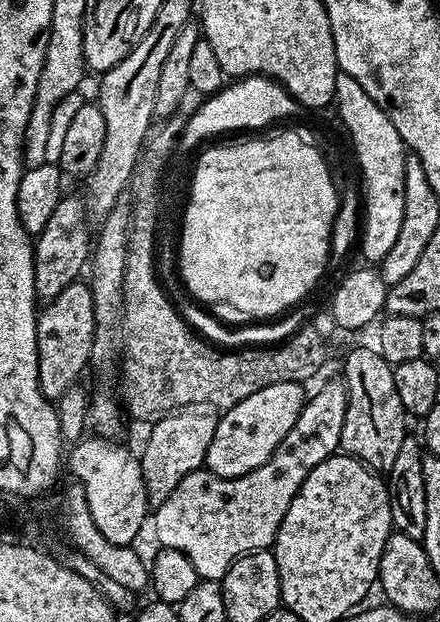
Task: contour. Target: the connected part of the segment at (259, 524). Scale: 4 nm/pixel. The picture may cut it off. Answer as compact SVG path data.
M343 382L328 383L325 387L320 387L316 392L307 396L302 413L298 413L298 421L294 421L294 429L290 429L290 433L286 433L286 437L282 441L282 445L278 445L276 452L270 457L270 461L266 461L266 465L258 465L258 469L254 469L250 473L246 473L242 477L234 477L227 479L226 477L218 477L213 471L201 469L190 473L180 482L178 489L174 489L174 493L170 493L170 497L166 497L166 501L162 501L162 505L155 508L154 519L156 515L156 539L160 547L169 547L170 549L178 549L178 553L186 553L186 557L190 557L190 565L194 565L194 569L200 574L201 579L223 580L226 572L230 569L230 565L238 557L242 557L251 551L263 551L271 548L276 542L276 534L282 525L282 517L286 517L286 509L290 509L290 501L294 501L294 497L298 493L298 489L302 489L302 485L306 481L306 477L310 473L314 473L314 469L318 469L318 465L322 465L322 461L329 459L331 455L340 451L340 438L342 437L342 421L346 421L346 405L348 404L348 389Z

